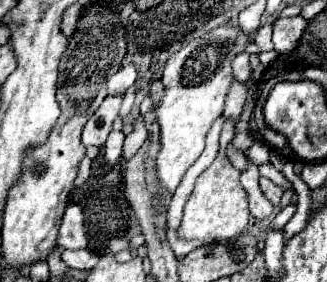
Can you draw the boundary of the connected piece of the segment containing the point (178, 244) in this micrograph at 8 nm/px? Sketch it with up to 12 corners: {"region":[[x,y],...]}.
{"region":[[175,235],[169,237],[171,249],[177,257],[203,247],[203,241],[183,241]]}

